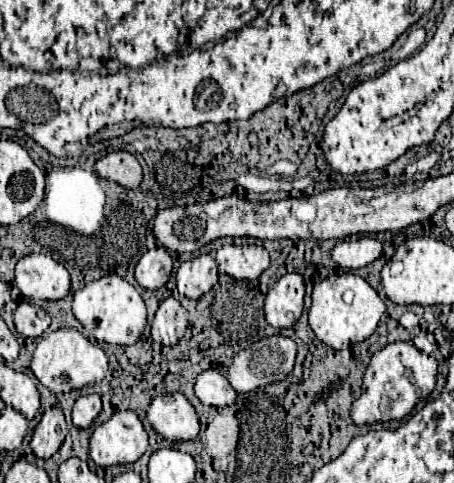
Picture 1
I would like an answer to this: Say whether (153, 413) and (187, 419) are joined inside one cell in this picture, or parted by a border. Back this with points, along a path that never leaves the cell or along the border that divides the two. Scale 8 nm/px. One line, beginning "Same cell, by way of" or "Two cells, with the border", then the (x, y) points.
Same cell, by way of (171, 419)

